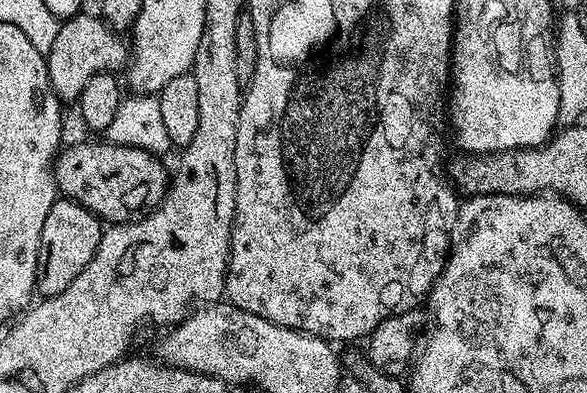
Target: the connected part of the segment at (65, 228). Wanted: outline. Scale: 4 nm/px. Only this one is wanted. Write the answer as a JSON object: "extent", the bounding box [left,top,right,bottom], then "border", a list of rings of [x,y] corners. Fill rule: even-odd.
{"extent":[36,196,101,298],"border":[[[66,196],[56,200],[54,207],[50,207],[50,212],[46,214],[46,223],[42,223],[42,239],[38,247],[36,293],[41,298],[53,297],[66,291],[66,287],[70,287],[70,283],[78,279],[82,267],[86,267],[86,263],[94,259],[101,232],[100,218],[86,207],[82,207],[82,203],[71,201]]]}

